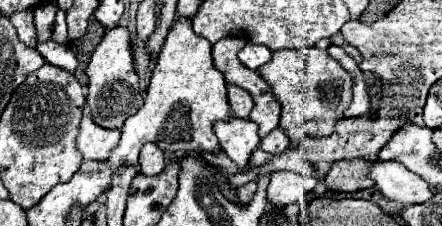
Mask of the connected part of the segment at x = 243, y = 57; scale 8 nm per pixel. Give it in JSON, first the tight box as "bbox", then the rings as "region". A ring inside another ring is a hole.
{"bbox":[238,43,272,69],"region":[[[246,43],[244,49],[238,53],[238,57],[248,69],[260,69],[264,63],[268,63],[272,59],[272,51],[268,51],[268,47],[264,47],[264,45]]]}

